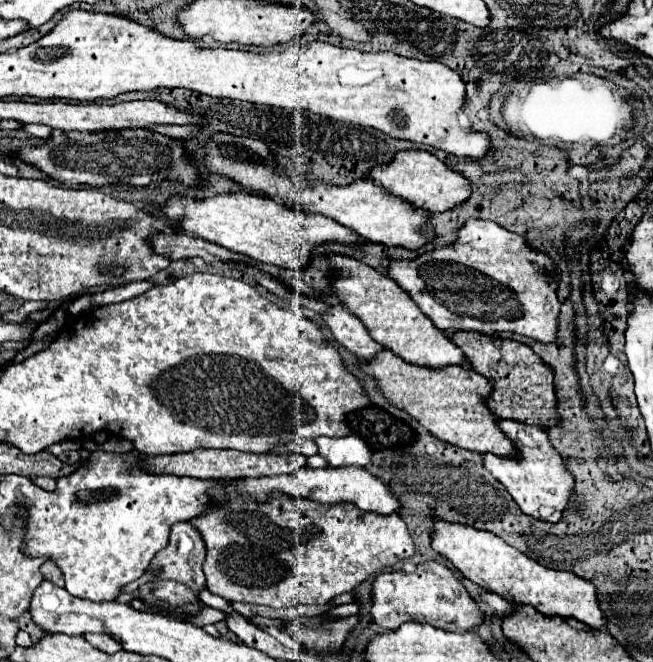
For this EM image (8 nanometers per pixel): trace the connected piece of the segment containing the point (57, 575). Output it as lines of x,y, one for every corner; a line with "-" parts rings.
46,560
46,562
42,564
42,576
44,576
44,580
50,580
50,582
56,584
56,586
64,586
62,572
60,572
60,568
58,568
52,560

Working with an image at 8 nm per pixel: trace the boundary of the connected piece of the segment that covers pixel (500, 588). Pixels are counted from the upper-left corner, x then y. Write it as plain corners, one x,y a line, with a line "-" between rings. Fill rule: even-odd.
434,518
434,530
430,538
432,538
432,548
440,556
450,560
462,572
464,578
490,592
496,592
508,602
530,604
544,616
576,618
592,628
604,626
604,616
602,610
598,608
596,588
592,582
586,582
572,572
558,572
540,566
538,562
524,556
520,550
508,546
496,534
472,528
468,524
442,522
440,518

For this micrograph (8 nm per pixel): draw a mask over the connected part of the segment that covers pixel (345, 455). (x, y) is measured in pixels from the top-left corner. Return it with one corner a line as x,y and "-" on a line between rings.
342,436
342,438
316,438
318,456
322,456
328,466
358,466
364,468
370,462
370,448
358,436

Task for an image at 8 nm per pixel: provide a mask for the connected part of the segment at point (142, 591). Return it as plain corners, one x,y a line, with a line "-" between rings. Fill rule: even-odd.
178,522
178,524
174,524
174,526
172,526
172,532
170,532
170,542
168,542
168,546
162,548
162,550
156,554
156,558
150,562
150,566
148,566
148,570
150,570
150,572
156,572
156,576
154,576
150,582
142,584
142,586
136,590
136,598
142,600
146,606
156,606
156,608
160,608
160,610
168,610
168,612
176,612
176,614
184,614
184,616
196,616
196,614
204,608
202,602
184,604
184,606
166,606
166,604
162,604
162,602
158,602
158,598
154,598
154,584
160,582
160,580
174,580
174,582
180,582
180,584
192,588
194,594
200,594
200,592
206,588
206,578
204,578
204,574
202,574
204,554
206,554
204,542
202,542
198,530
192,528
190,522

